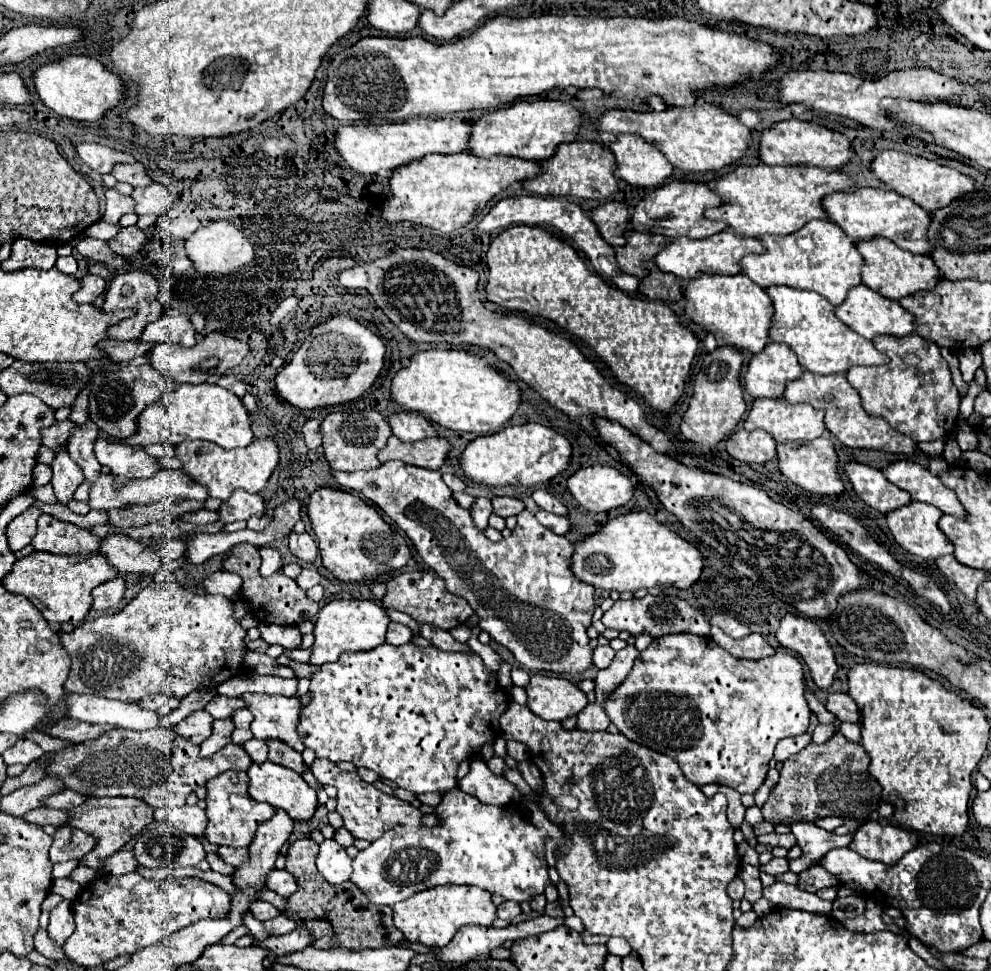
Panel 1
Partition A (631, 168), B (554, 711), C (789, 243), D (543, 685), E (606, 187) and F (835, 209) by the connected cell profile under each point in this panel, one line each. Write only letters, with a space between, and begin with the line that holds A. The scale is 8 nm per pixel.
A
B D
C
E
F

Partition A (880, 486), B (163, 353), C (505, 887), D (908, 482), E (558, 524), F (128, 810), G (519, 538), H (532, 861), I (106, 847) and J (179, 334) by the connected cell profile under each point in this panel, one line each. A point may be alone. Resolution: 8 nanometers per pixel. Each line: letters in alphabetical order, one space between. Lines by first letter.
A
B
C H
D
E
F I
G
J

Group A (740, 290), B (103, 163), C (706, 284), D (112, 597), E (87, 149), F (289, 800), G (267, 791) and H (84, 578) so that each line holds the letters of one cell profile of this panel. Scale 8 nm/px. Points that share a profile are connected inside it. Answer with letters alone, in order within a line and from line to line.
A C
B E
D
F G
H

